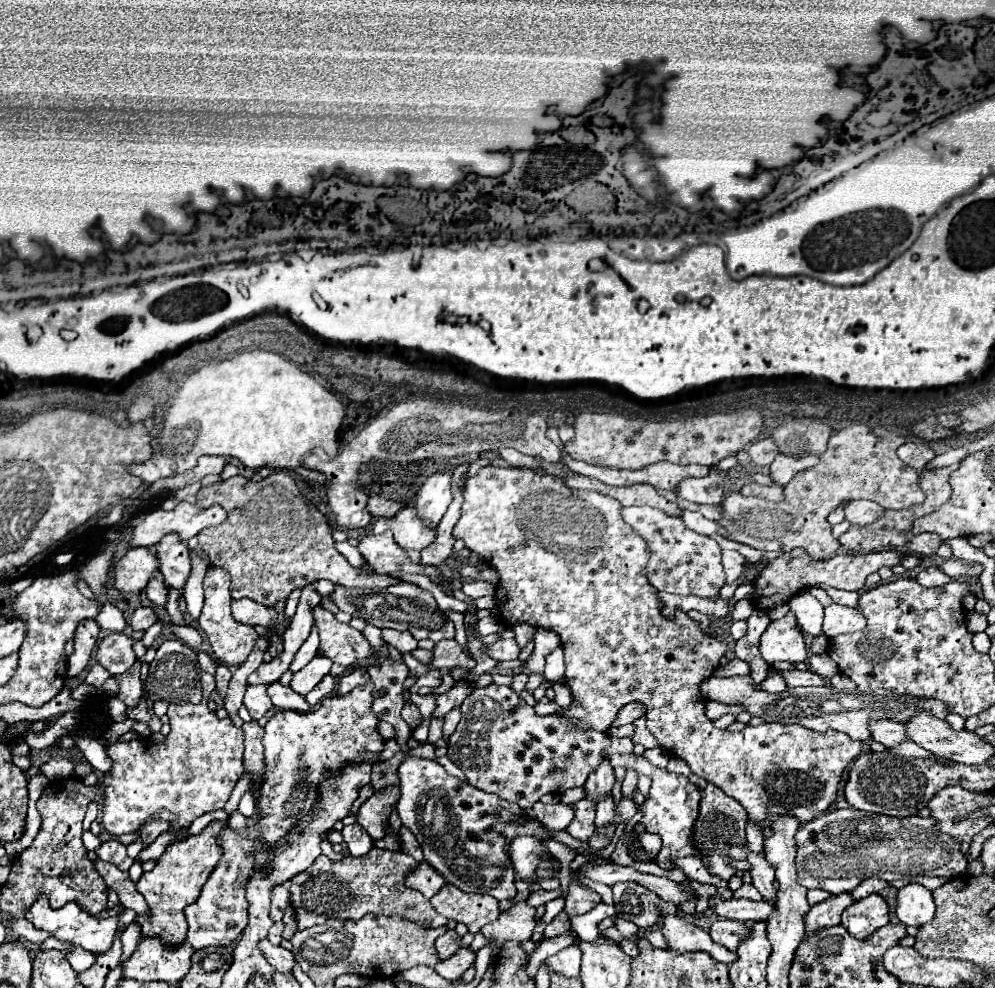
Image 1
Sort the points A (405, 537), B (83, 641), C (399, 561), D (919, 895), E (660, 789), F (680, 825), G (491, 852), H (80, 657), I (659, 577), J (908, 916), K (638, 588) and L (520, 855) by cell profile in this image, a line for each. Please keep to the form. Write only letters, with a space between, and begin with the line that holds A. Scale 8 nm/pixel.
A
B H
C
D J
E F
G
I
K
L

